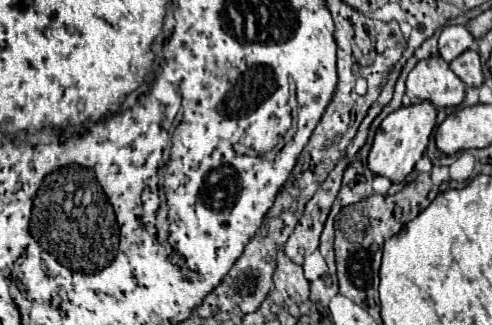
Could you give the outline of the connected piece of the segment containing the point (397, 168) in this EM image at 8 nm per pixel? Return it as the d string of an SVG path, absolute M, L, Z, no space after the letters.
M419 102L411 106L403 106L395 112L391 112L375 132L369 156L367 156L367 166L373 174L385 176L391 182L403 182L403 178L413 170L415 162L423 156L429 136L435 128L435 116L437 110L431 102Z

